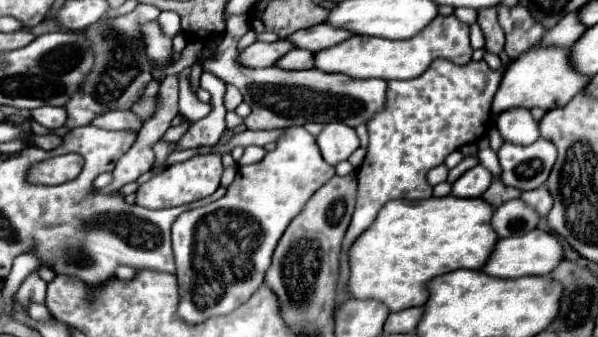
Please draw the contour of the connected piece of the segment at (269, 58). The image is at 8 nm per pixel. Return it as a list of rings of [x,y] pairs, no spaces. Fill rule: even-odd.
[[[280,39],[276,43],[252,43],[250,47],[238,51],[238,61],[240,65],[250,69],[264,69],[264,67],[272,67],[276,59],[290,49],[292,45],[286,39]]]

